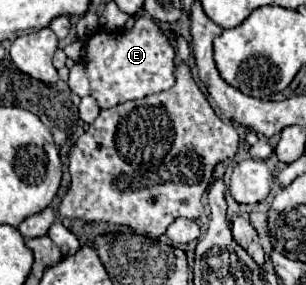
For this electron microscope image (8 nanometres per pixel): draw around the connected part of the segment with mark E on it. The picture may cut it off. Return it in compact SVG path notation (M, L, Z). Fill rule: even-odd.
M149 16L135 18L131 30L99 30L87 40L87 54L83 58L91 82L91 96L99 102L99 108L107 110L127 100L165 92L175 82L175 56L173 38Z

